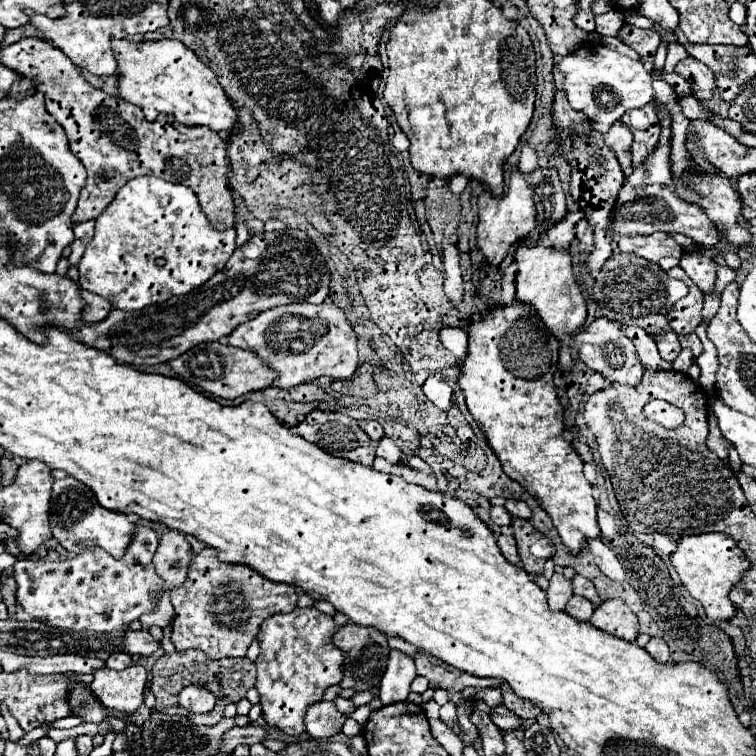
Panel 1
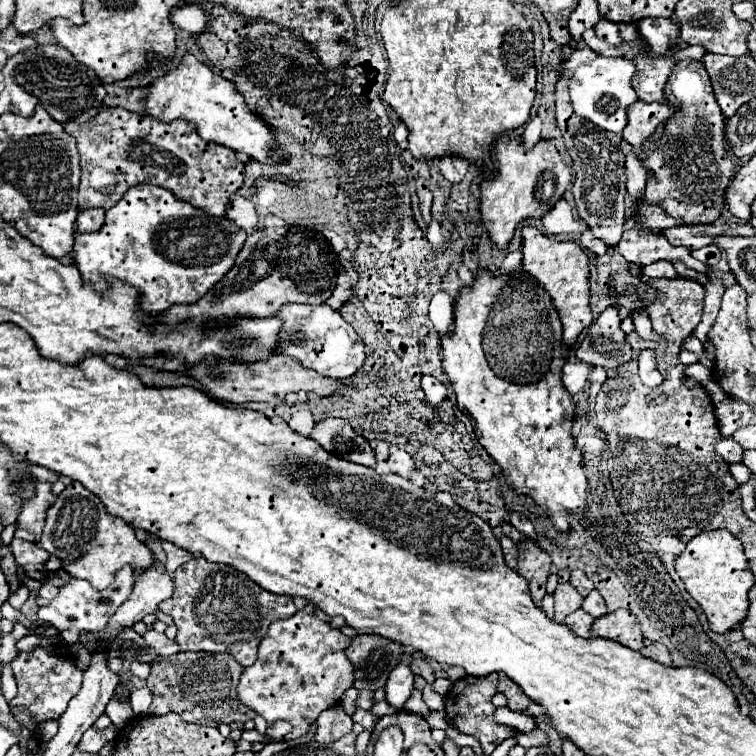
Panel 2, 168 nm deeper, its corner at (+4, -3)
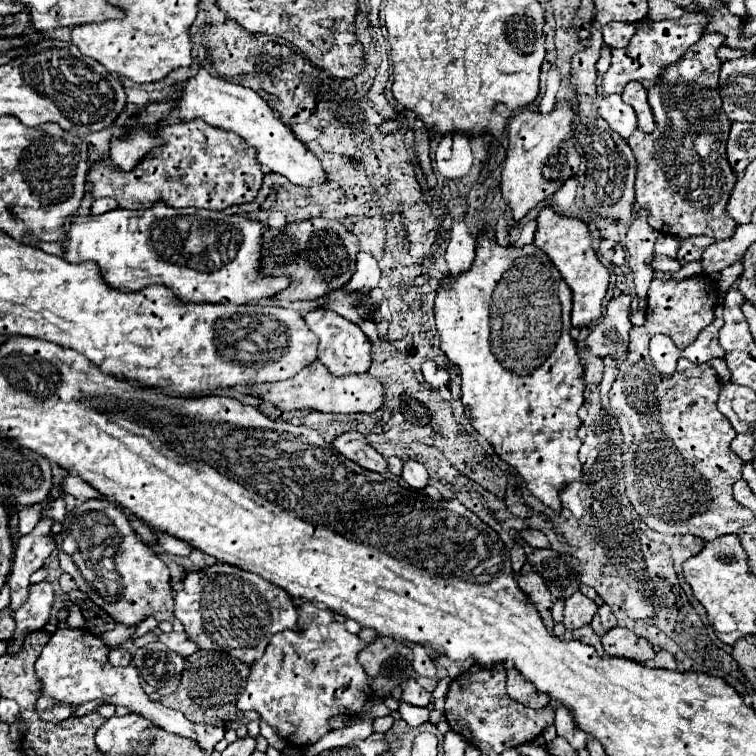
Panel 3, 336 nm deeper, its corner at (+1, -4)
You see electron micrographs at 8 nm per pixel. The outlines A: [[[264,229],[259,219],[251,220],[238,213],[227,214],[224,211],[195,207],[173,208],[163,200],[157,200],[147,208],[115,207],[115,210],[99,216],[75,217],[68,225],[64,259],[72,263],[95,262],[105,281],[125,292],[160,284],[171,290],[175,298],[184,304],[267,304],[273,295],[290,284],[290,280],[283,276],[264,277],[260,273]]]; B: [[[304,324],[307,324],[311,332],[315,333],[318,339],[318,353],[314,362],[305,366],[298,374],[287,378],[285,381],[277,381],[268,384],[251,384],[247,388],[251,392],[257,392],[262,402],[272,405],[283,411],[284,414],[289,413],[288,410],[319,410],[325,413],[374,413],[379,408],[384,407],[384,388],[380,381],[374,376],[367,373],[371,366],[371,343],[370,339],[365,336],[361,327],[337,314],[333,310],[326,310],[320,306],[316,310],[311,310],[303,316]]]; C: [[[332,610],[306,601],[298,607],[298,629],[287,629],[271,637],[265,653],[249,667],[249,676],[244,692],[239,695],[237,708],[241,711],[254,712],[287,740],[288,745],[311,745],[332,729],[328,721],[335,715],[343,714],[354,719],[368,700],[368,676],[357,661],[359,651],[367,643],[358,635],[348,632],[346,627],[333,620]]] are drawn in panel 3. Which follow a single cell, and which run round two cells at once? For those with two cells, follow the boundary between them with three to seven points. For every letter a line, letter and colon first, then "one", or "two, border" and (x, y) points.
A: one
B: two, border (316, 358), (333, 375), (366, 373)
C: one

